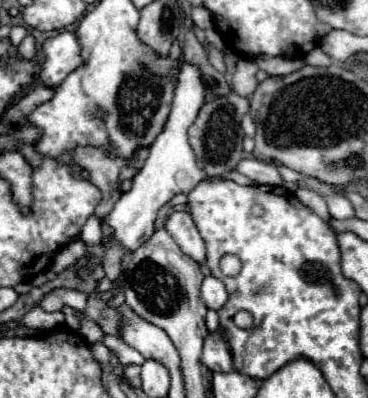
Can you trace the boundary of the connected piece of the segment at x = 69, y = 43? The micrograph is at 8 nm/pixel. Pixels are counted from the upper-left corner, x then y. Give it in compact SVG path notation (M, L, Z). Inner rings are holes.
M62 31L56 37L48 37L42 43L42 65L40 65L40 81L44 87L58 87L70 71L74 71L82 59L78 53L78 39L70 31Z

